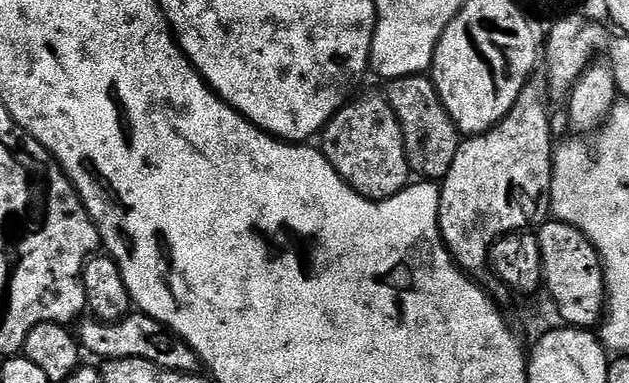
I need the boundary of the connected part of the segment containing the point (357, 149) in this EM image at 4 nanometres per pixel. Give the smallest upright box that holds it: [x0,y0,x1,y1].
[321,94,413,199]

